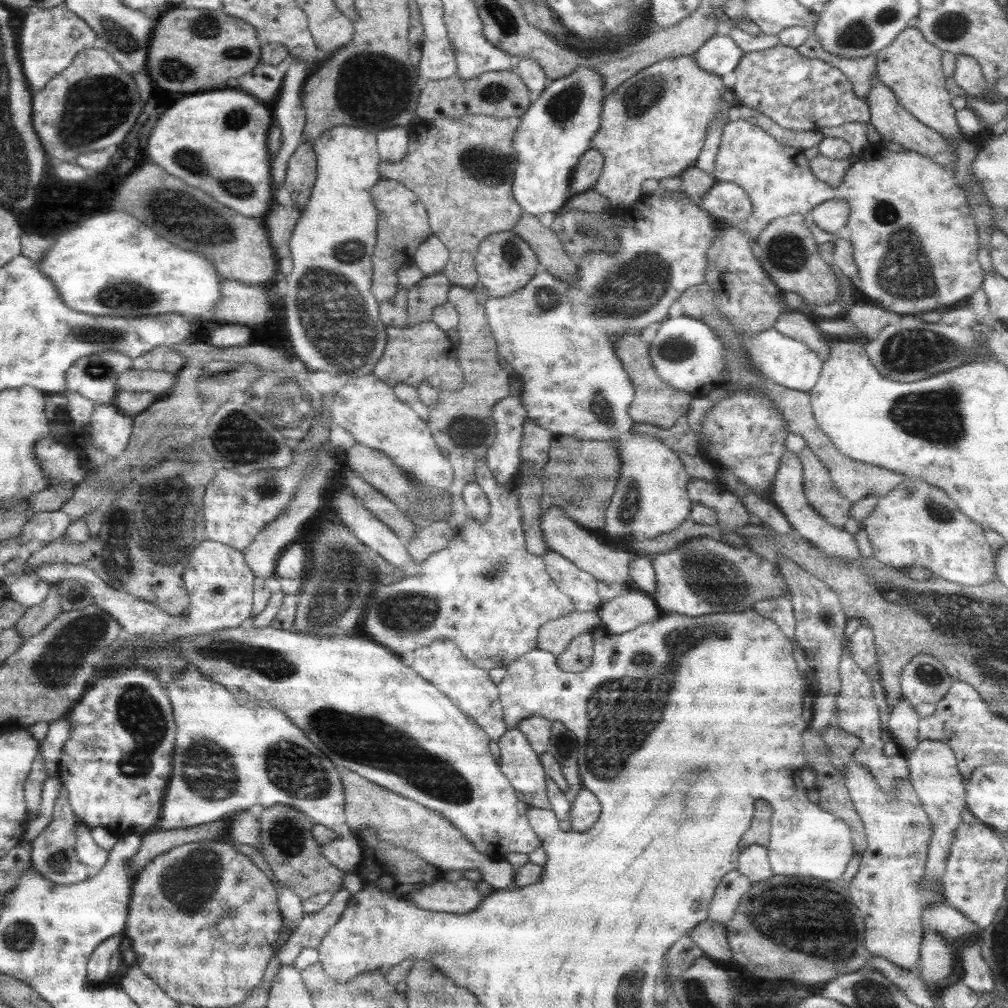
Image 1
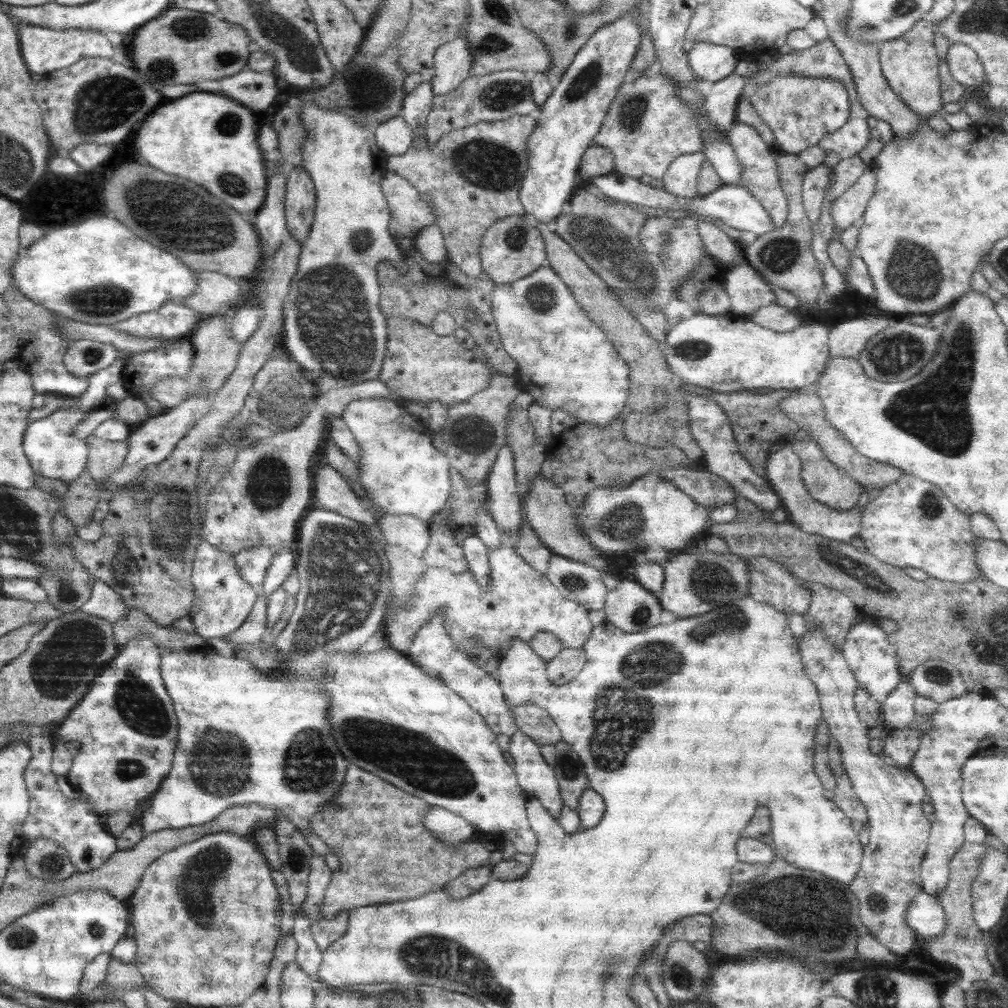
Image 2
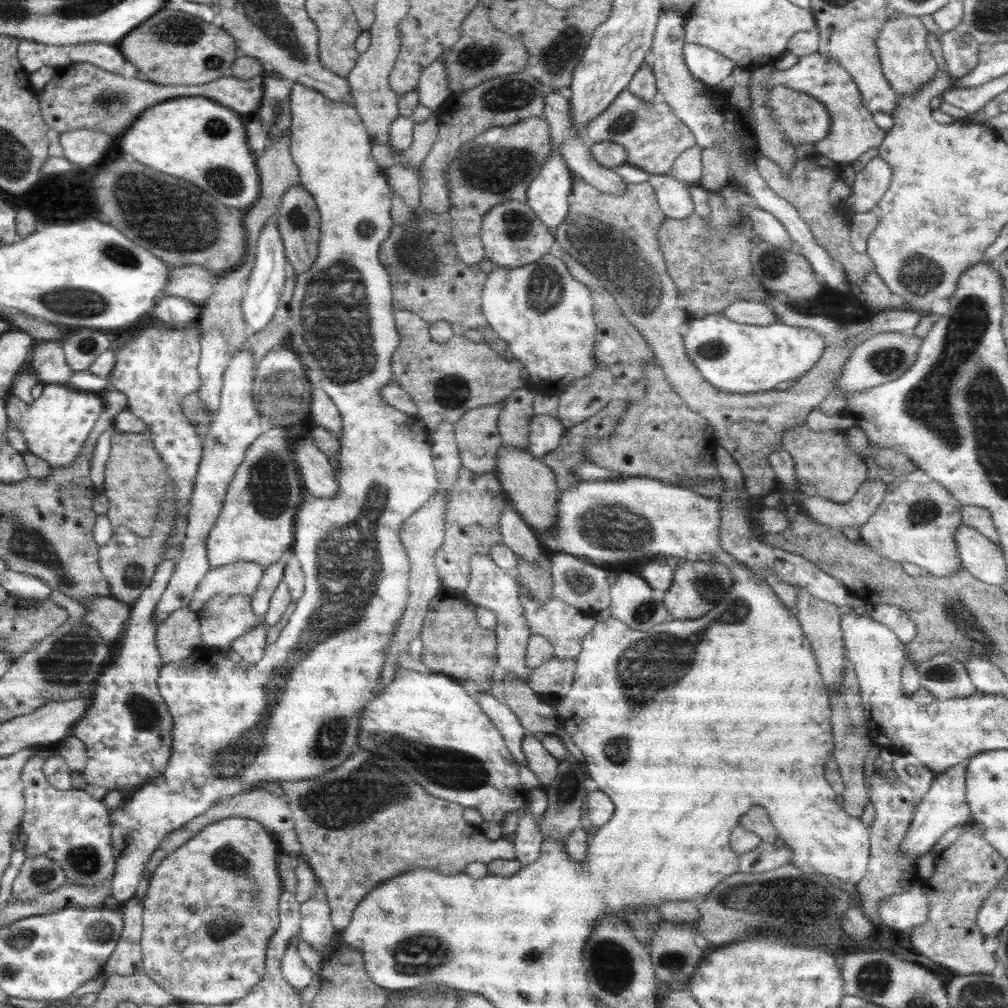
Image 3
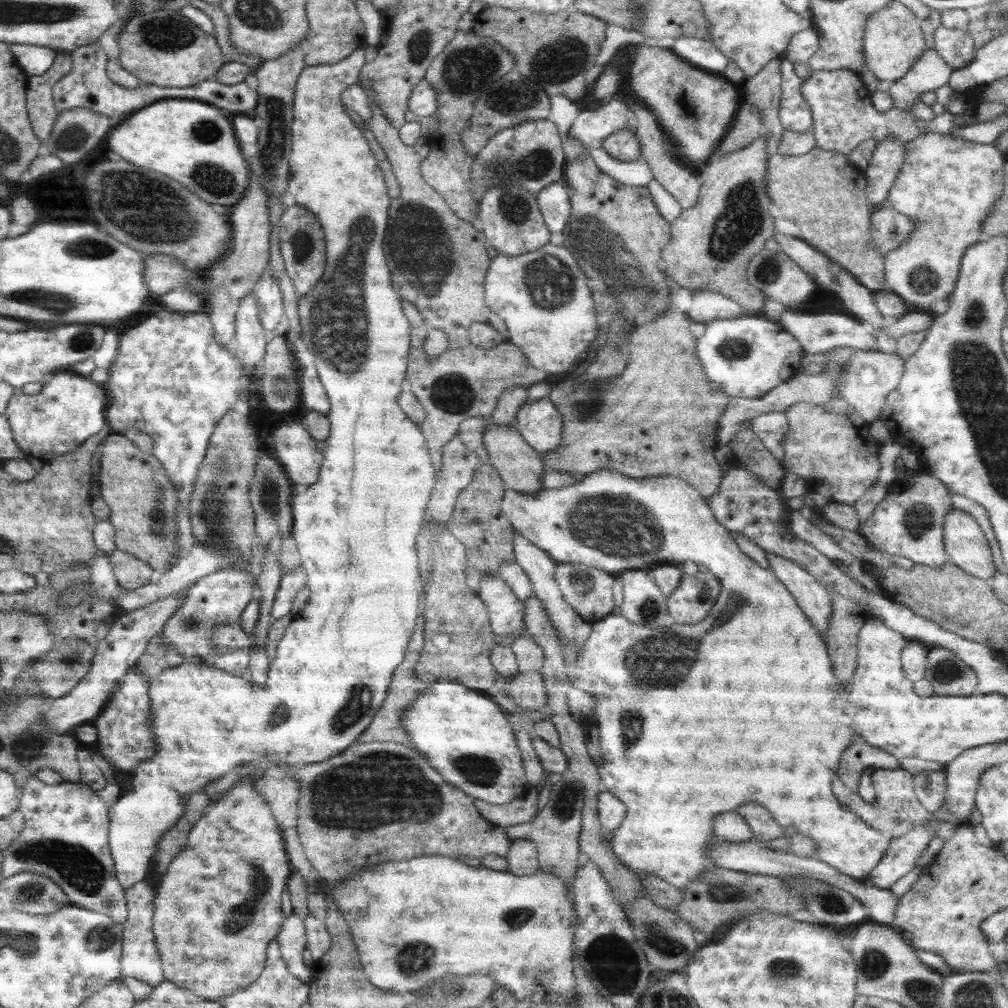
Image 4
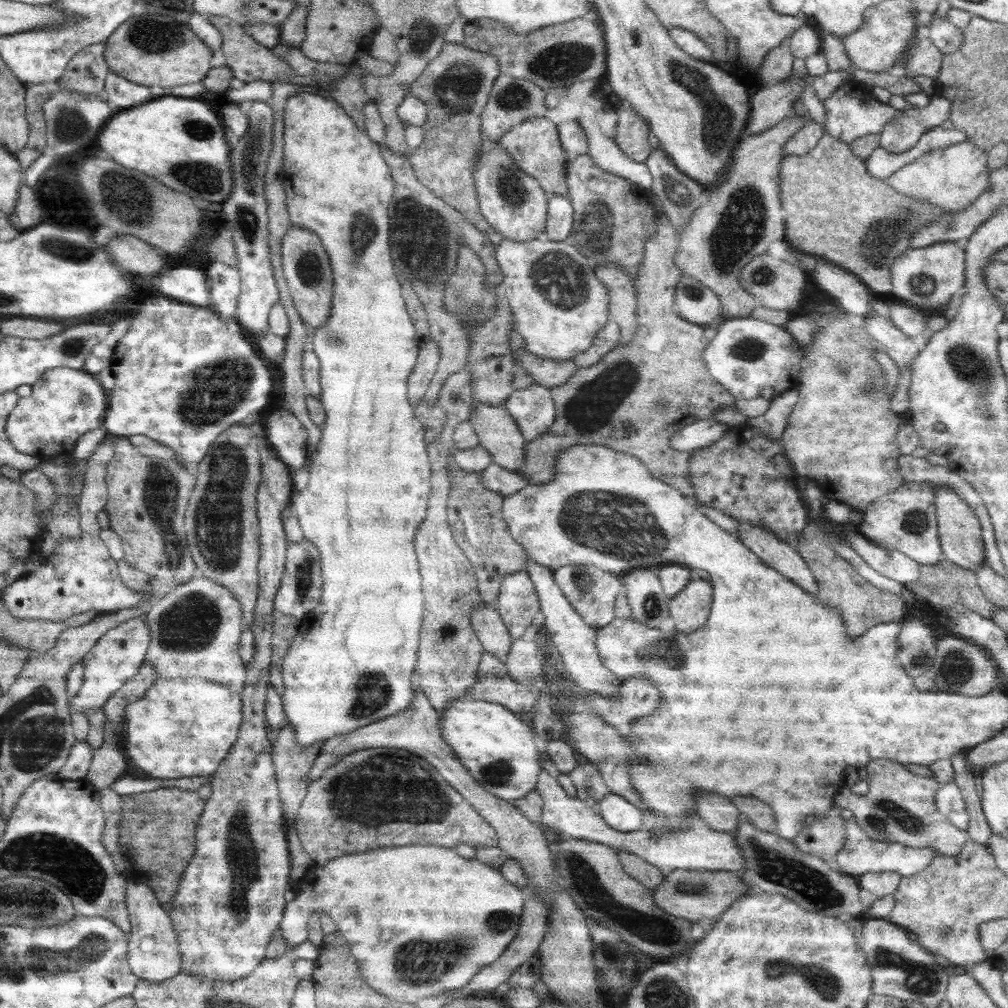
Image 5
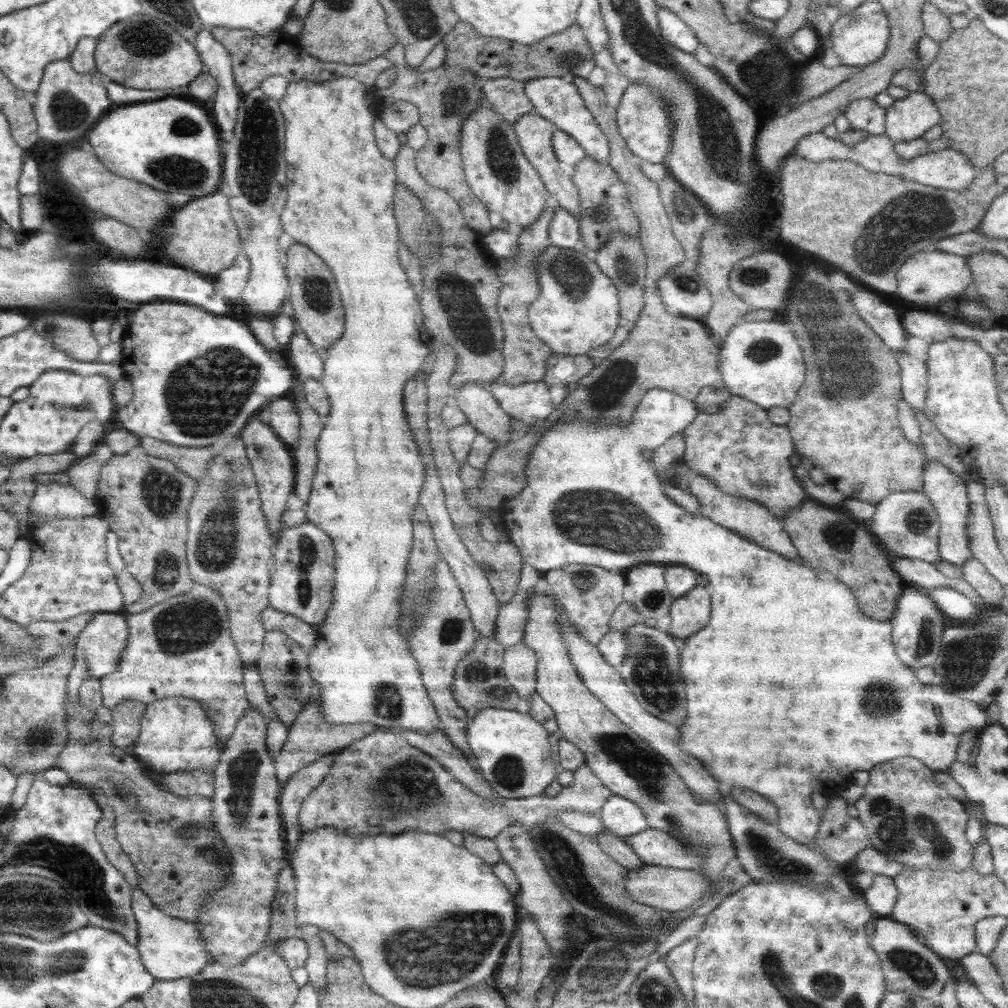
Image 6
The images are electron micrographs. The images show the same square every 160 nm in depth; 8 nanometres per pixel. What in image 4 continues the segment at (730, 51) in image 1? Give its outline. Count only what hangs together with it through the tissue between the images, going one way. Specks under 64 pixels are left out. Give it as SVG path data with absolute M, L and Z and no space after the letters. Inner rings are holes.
M683 36L670 40L668 47L685 63L691 64L708 74L723 76L729 58L724 56L710 40Z

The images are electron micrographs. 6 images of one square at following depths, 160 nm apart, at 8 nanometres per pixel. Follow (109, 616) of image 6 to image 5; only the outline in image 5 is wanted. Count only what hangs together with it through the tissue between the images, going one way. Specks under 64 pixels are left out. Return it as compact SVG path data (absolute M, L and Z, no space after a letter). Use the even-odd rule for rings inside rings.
M144 615L121 622L111 628L106 635L101 635L89 654L81 660L84 665L84 678L78 696L68 700L68 710L80 712L91 717L98 710L103 710L106 702L120 687L132 678L144 663L150 641L150 629Z

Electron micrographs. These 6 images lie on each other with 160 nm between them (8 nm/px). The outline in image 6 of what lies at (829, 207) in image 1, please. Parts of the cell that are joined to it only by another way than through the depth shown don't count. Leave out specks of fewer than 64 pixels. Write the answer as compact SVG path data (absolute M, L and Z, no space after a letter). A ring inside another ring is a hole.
M921 90L896 99L885 114L885 132L892 142L921 138L924 132L939 124L941 114L933 100Z

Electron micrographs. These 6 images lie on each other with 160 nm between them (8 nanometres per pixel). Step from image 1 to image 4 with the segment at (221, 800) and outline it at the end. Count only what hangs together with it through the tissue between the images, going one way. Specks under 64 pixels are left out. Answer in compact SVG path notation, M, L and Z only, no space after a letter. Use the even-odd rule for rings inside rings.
M359 46L350 56L344 60L331 65L306 65L299 74L297 87L293 100L293 123L291 124L291 155L289 158L290 178L288 179L289 202L299 204L312 210L320 221L320 226L325 235L326 269L314 287L312 294L299 296L298 310L300 326L303 330L300 341L301 346L312 350L317 361L313 364L317 370L319 379L325 388L330 401L329 413L329 435L325 440L323 448L323 461L319 470L319 477L315 483L308 485L304 492L296 492L292 495L293 529L291 533L296 539L298 552L301 556L301 564L307 572L307 587L310 596L304 608L301 608L295 619L288 625L283 637L277 646L277 653L272 662L269 663L268 680L265 684L248 681L240 674L231 674L225 670L212 670L204 668L200 663L184 661L179 665L166 668L158 676L151 677L148 685L148 696L152 705L152 733L154 733L155 755L146 759L140 768L134 770L132 776L133 791L125 791L121 797L109 807L109 829L108 845L115 864L116 878L121 887L126 890L133 884L144 881L152 864L151 858L158 850L160 840L170 828L177 824L177 820L185 811L185 798L201 792L206 784L212 780L219 779L230 770L248 764L256 763L263 756L270 758L269 762L278 764L279 767L288 769L308 764L320 764L330 760L330 757L340 754L345 748L358 743L366 728L370 726L370 718L378 712L378 708L384 703L390 686L390 678L398 665L404 661L404 652L410 642L412 633L415 631L416 619L419 617L419 601L422 597L421 578L419 575L418 556L416 556L416 539L423 527L424 515L428 500L435 485L435 468L419 425L412 422L398 404L398 397L402 388L406 386L406 369L408 369L408 353L410 338L410 323L402 310L402 299L392 286L391 272L388 269L386 256L382 249L384 234L388 229L388 206L390 196L386 194L386 182L376 157L371 151L372 147L365 139L363 132L354 124L352 118L344 110L341 102L342 92L345 88L356 84L360 69L365 62L365 46Z

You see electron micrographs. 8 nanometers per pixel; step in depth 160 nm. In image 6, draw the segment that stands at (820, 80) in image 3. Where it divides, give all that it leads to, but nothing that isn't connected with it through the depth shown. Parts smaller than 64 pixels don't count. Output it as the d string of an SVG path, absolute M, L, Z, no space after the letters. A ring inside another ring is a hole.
M870 98L853 100L844 112L851 130L865 130L870 135L884 134L885 114L886 109Z

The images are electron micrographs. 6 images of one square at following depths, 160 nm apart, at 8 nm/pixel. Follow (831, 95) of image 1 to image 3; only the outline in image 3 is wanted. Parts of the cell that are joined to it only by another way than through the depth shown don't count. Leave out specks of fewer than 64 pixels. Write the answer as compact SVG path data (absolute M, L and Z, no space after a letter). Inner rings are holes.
M776 85L769 89L767 107L773 117L781 124L789 143L794 148L808 143L816 144L819 140L830 134L831 116L825 104L812 98L809 94L794 90L786 85Z

